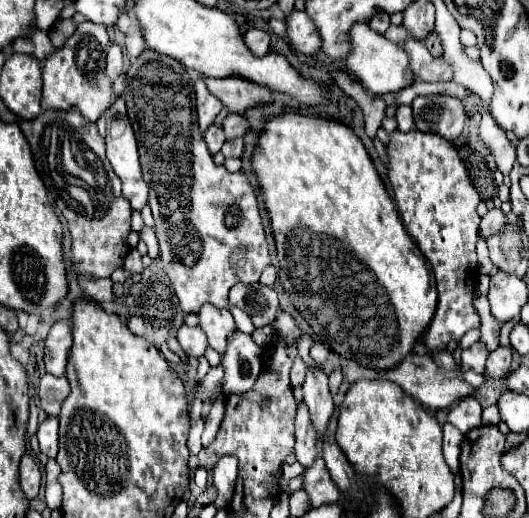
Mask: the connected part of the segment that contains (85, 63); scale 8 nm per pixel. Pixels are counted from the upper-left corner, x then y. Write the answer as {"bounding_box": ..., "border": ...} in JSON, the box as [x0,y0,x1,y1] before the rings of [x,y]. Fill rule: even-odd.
{"bounding_box":[41,21,113,123],"border":[[[85,21],[77,27],[75,35],[71,35],[63,49],[51,53],[43,63],[43,97],[41,107],[45,109],[79,109],[79,113],[89,121],[97,123],[97,119],[113,105],[113,87],[105,75],[105,51],[111,45],[107,27]]]}

